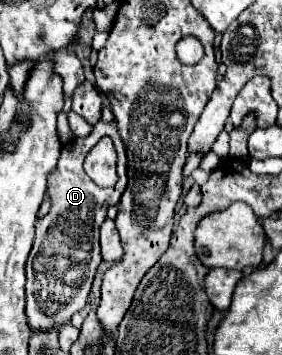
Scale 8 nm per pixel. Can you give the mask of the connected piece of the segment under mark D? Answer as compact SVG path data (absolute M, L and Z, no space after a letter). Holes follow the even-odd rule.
M99 121L85 138L71 139L63 145L55 171L47 179L47 195L51 199L49 213L37 221L37 233L33 249L29 253L27 271L27 319L33 331L47 331L47 327L59 327L79 311L89 297L89 289L95 271L101 263L99 227L107 219L107 209L117 205L127 187L127 157L123 141L117 133L117 123ZM101 137L111 137L119 155L119 181L111 189L97 187L91 177L83 175L83 159Z

